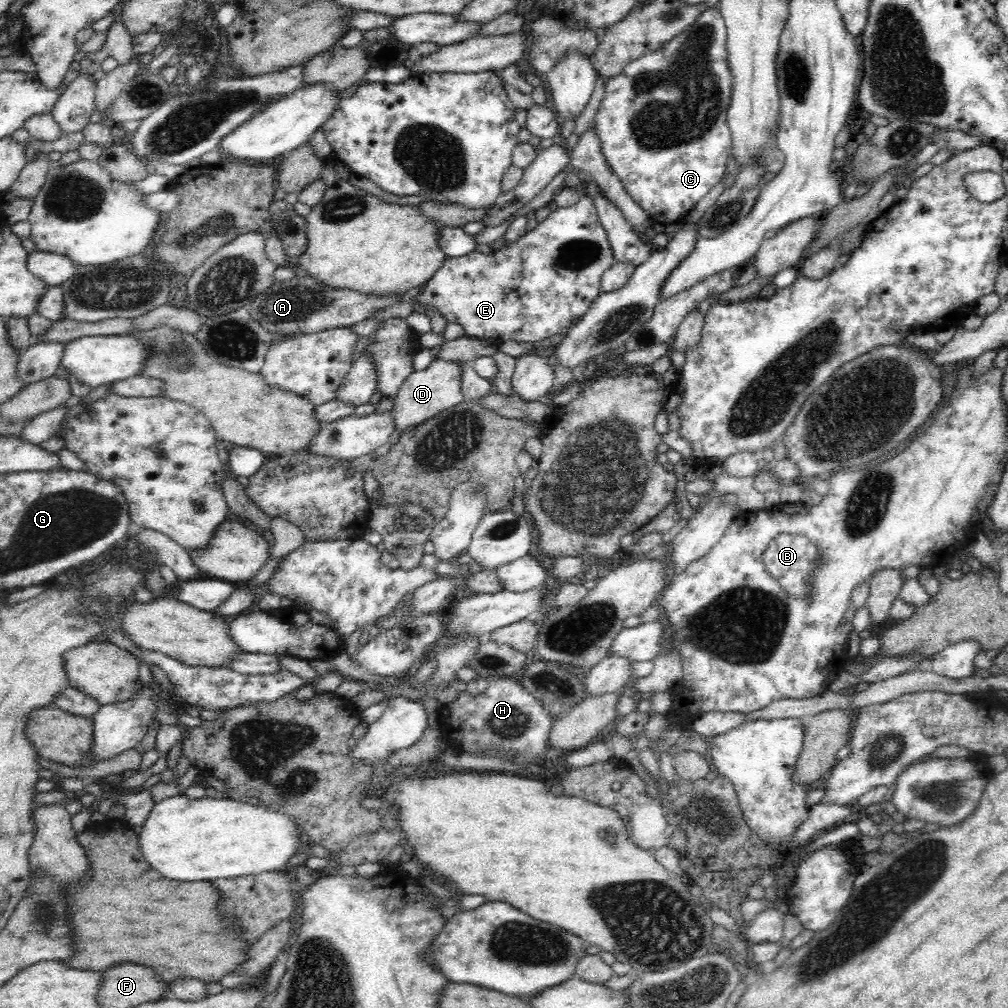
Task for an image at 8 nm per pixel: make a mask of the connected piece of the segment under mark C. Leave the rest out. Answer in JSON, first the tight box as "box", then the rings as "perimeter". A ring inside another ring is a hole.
{"box":[591,5,732,230],"perimeter":[[[708,5],[698,20],[684,29],[678,36],[675,36],[674,40],[668,41],[666,45],[656,49],[655,52],[647,53],[639,60],[630,62],[618,76],[611,77],[606,81],[603,99],[591,122],[591,131],[599,140],[600,154],[603,154],[605,164],[611,173],[622,182],[624,193],[628,197],[632,197],[632,202],[635,202],[654,224],[660,224],[669,230],[677,229],[688,217],[688,213],[694,209],[694,206],[707,194],[710,194],[710,191],[722,182],[726,174],[726,162],[728,162],[728,156],[731,153],[731,134],[726,120],[726,111],[732,96],[732,73],[730,73],[728,62],[725,21],[716,6]]]}

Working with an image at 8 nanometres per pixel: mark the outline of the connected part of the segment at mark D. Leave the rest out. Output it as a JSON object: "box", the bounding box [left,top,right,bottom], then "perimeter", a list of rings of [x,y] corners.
{"box":[390,358,465,433],"perimeter":[[[435,358],[431,365],[422,371],[414,371],[400,386],[394,396],[394,406],[390,410],[390,417],[394,423],[394,431],[400,433],[414,429],[424,424],[426,419],[437,416],[448,408],[465,401],[461,392],[461,365],[460,361],[446,361]]]}

